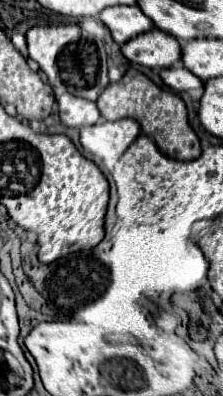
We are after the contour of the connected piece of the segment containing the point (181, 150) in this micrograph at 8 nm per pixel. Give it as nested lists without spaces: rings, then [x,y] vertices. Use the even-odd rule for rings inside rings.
[[[128,69],[124,73],[122,81],[110,83],[100,93],[100,97],[98,97],[98,109],[102,113],[102,119],[106,119],[106,121],[118,121],[118,119],[126,119],[126,117],[138,121],[140,127],[142,127],[142,131],[170,159],[192,161],[192,159],[198,159],[198,155],[202,155],[200,141],[198,141],[196,133],[192,131],[192,127],[188,125],[184,101],[176,93],[164,91],[158,85],[154,85],[148,77],[144,77],[136,69]]]

